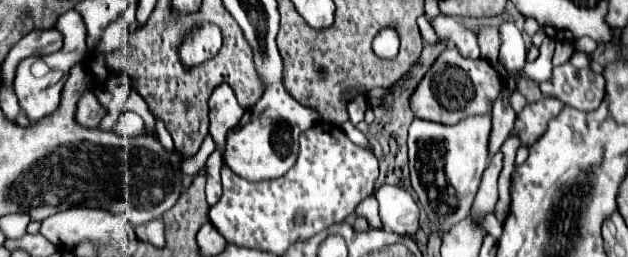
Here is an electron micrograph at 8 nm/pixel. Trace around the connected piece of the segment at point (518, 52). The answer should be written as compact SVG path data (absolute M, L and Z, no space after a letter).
M514 23L500 25L500 63L510 71L516 73L526 63L526 47L522 39L522 31Z

